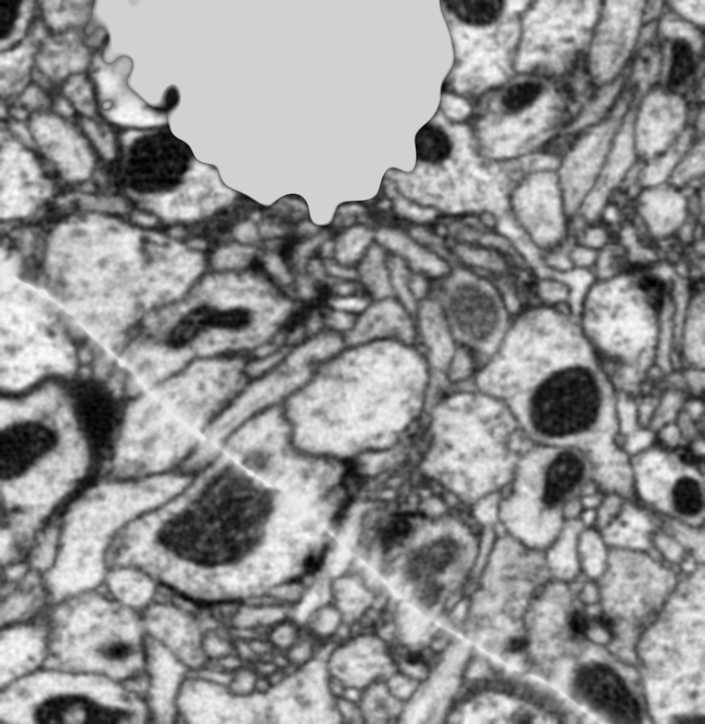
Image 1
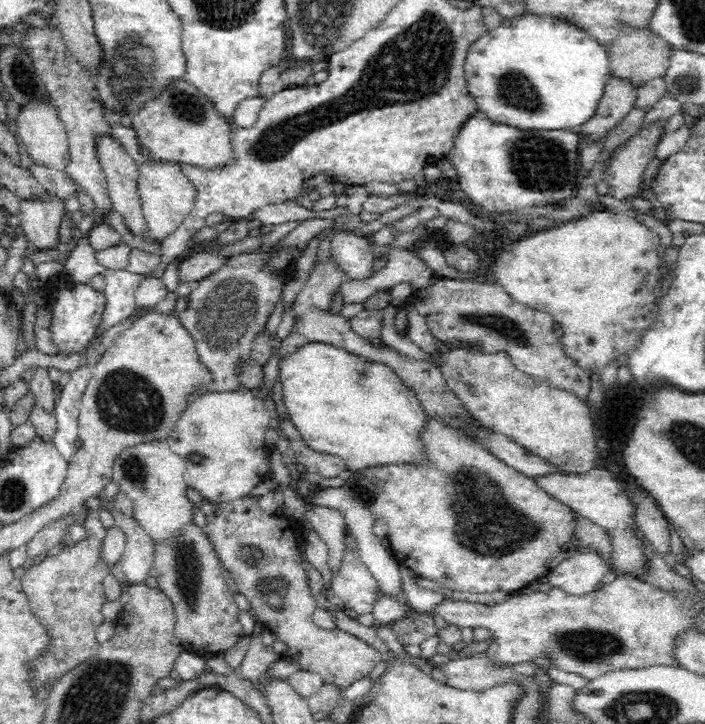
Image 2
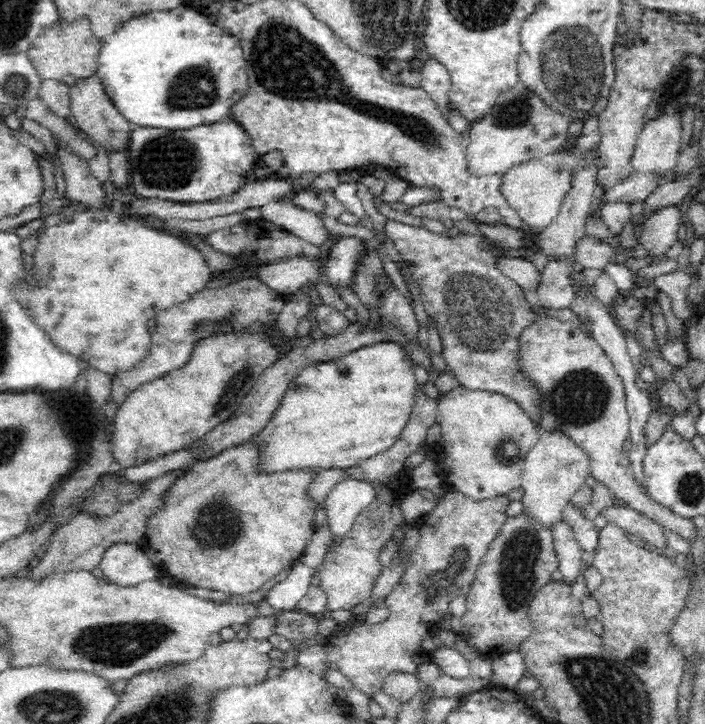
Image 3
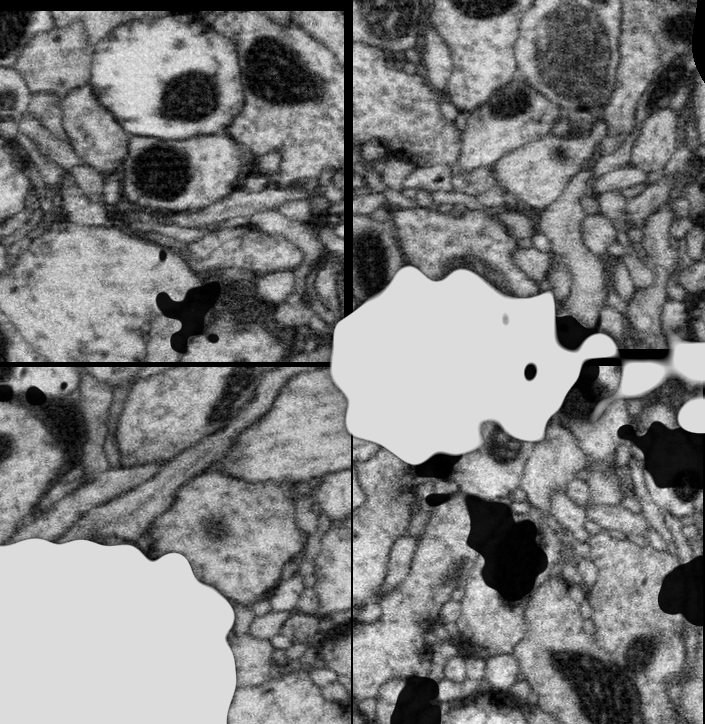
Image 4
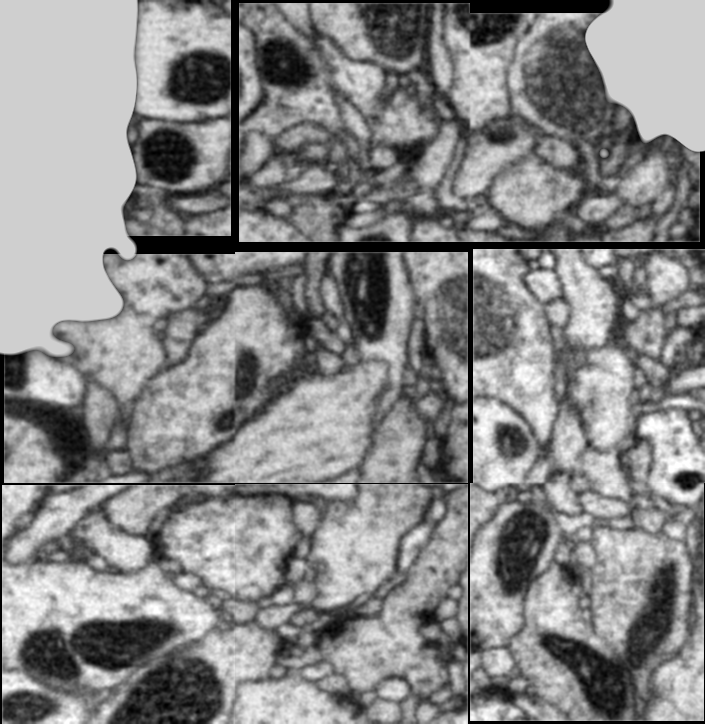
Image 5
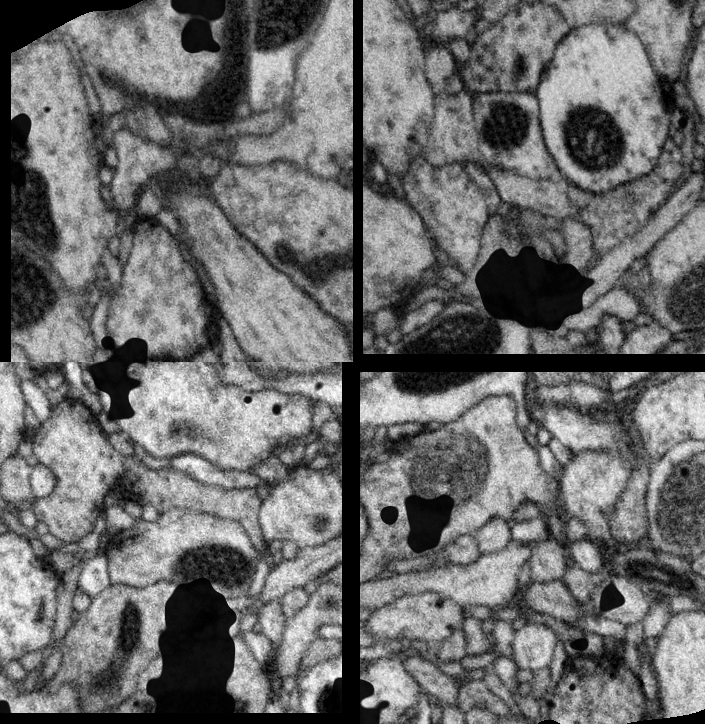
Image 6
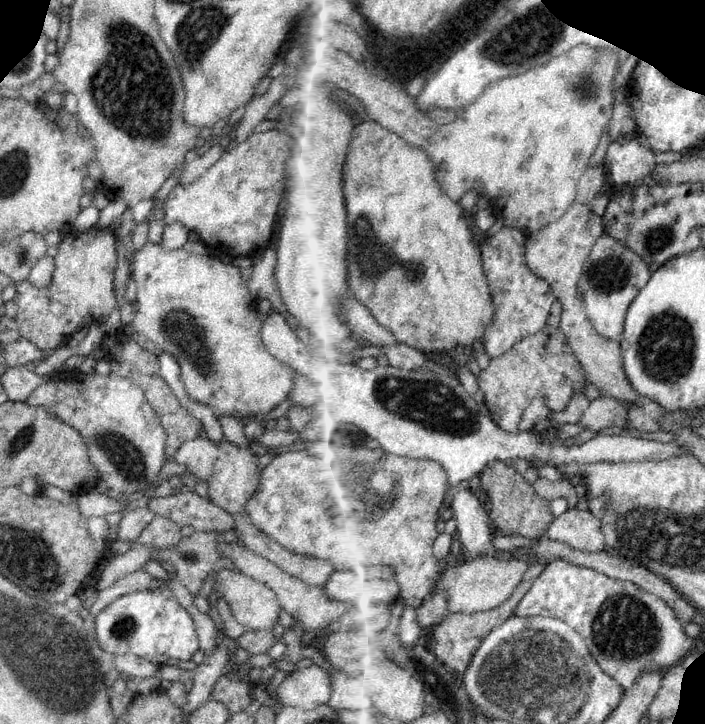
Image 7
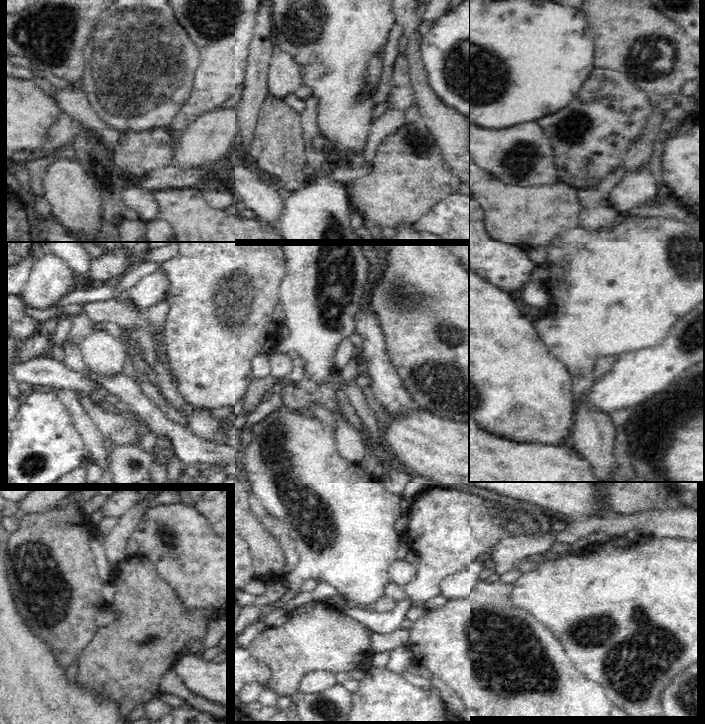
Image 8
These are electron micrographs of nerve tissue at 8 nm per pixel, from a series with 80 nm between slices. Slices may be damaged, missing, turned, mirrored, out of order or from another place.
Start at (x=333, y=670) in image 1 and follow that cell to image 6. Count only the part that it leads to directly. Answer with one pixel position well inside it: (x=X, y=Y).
(x=71, y=443)

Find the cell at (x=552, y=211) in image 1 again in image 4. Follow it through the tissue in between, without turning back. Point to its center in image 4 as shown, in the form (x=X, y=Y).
(x=538, y=172)

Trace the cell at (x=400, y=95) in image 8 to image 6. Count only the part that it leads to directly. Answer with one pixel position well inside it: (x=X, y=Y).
(x=579, y=238)

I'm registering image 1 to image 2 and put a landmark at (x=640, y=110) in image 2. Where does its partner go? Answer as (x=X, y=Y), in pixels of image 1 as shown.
(x=59, y=107)

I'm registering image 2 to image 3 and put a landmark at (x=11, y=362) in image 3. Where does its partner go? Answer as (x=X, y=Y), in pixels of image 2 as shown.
(x=693, y=362)

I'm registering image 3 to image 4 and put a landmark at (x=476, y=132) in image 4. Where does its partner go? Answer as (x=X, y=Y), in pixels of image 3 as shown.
(x=476, y=146)

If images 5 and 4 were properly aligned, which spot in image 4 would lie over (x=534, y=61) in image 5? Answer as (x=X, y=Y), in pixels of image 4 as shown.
(x=539, y=34)

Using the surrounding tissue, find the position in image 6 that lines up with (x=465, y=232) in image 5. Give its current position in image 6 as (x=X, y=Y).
(x=517, y=440)

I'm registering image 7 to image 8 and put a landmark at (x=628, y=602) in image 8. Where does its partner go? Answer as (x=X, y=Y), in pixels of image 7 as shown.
(x=241, y=8)

